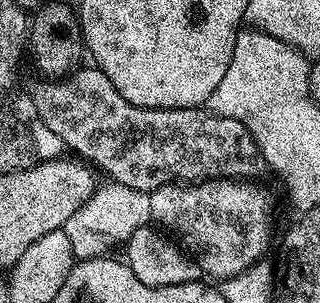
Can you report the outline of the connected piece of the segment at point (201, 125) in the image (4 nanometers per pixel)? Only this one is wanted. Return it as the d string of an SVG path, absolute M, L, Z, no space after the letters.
M84 65L79 69L71 72L67 77L57 78L55 81L42 81L46 83L36 83L32 87L32 103L36 106L35 118L45 123L46 127L61 137L65 148L78 156L81 160L87 161L93 168L102 170L108 174L109 180L121 183L122 185L130 185L130 189L138 189L139 191L154 192L162 185L167 183L178 183L181 181L203 181L205 179L240 179L248 177L252 170L258 164L258 152L256 143L250 137L250 133L246 129L246 125L242 125L238 121L234 121L230 117L218 117L213 115L211 111L204 107L139 107L130 101L126 101L126 97L122 97L122 93L118 93L118 89L114 89L114 85L110 85L110 77L106 77L106 73L102 73L100 68L95 65Z

